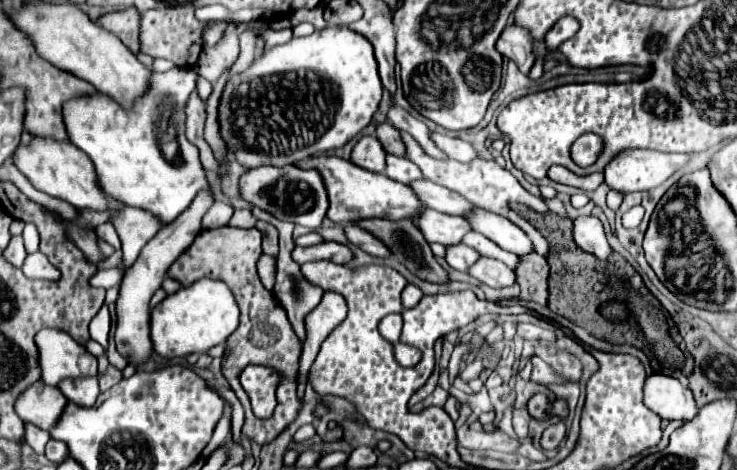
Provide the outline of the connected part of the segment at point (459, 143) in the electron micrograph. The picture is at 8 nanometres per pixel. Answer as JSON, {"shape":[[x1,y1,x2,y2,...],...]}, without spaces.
{"shape":[[433,134,435,144,447,152,449,158,459,160,459,162,471,162,475,158,479,158,479,152,465,140,461,138,451,138,451,136,443,136,443,134]]}

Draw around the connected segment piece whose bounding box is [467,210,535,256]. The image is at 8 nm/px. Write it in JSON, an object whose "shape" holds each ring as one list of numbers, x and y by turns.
{"shape":[[477,210,477,212,469,214,467,220,475,228,475,232,481,232,483,236,493,240,497,246,501,246,507,252,513,252,517,256,527,256,527,254,535,252,531,238,523,230,519,230,517,224,513,224,511,220,507,220,499,214]]}

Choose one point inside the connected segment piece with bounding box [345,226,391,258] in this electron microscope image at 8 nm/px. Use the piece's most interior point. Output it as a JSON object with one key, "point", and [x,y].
{"point":[360,237]}

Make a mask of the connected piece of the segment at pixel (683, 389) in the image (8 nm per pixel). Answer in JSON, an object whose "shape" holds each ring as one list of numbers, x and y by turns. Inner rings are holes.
{"shape":[[665,374,647,376,643,402,663,420,693,420,699,410,693,392,677,378]]}

